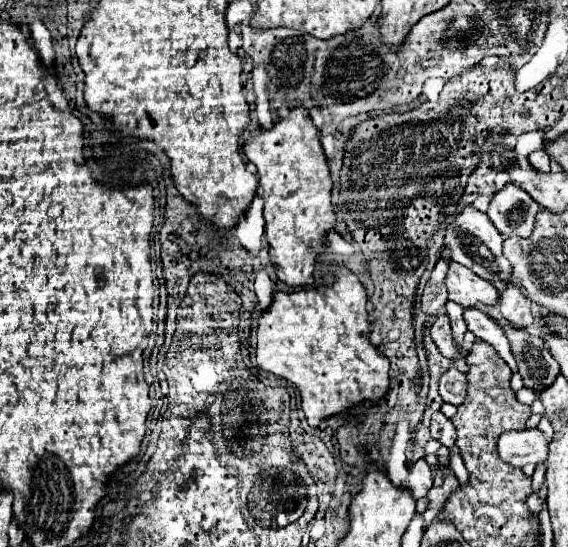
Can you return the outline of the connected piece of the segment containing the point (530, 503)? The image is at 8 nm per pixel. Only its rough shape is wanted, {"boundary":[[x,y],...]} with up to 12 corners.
{"boundary":[[546,489],[532,493],[526,504],[534,513],[542,511]]}

